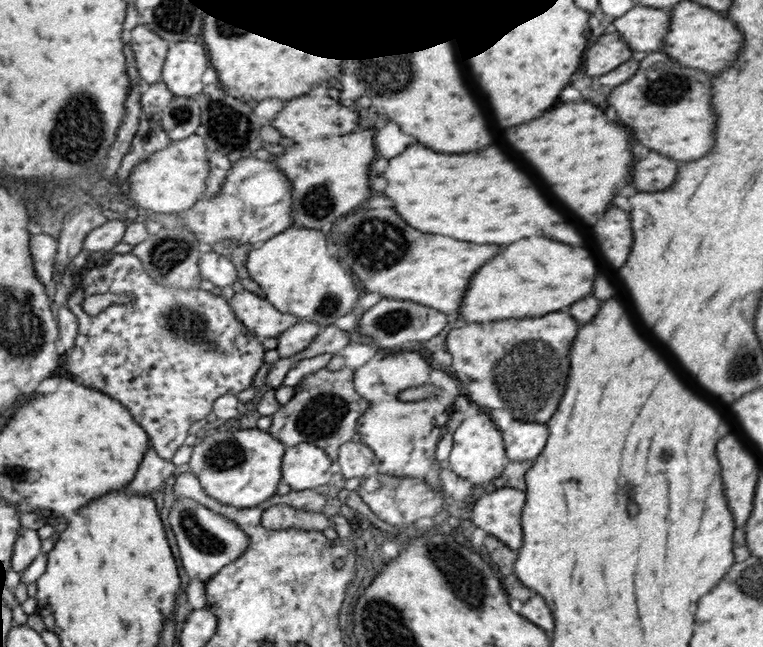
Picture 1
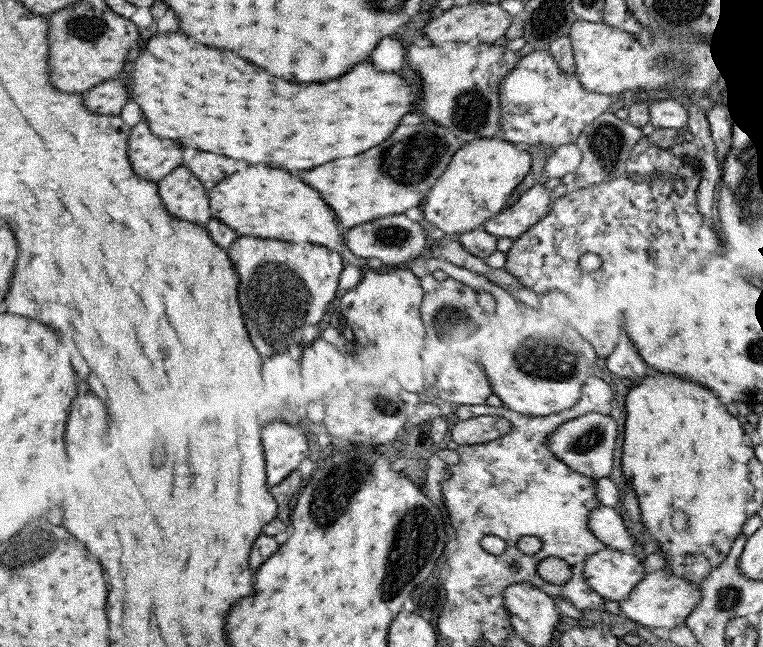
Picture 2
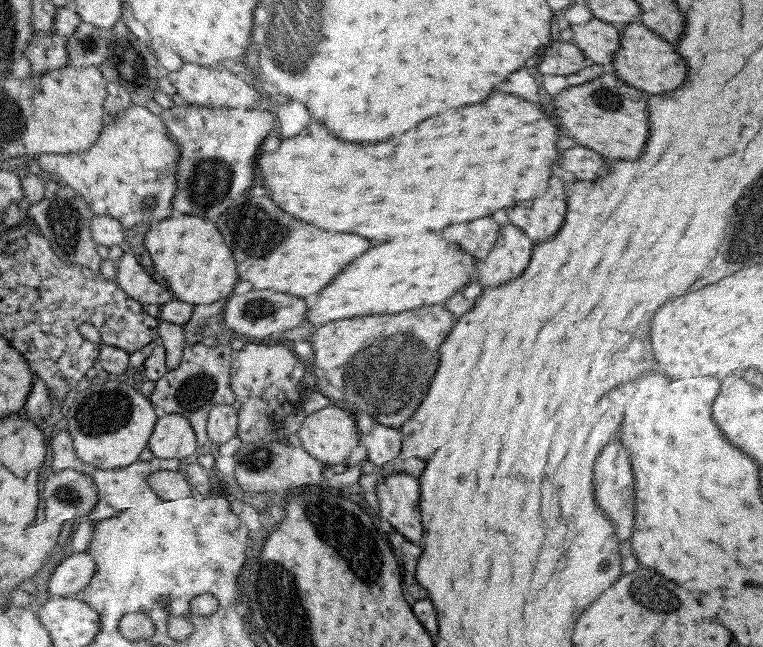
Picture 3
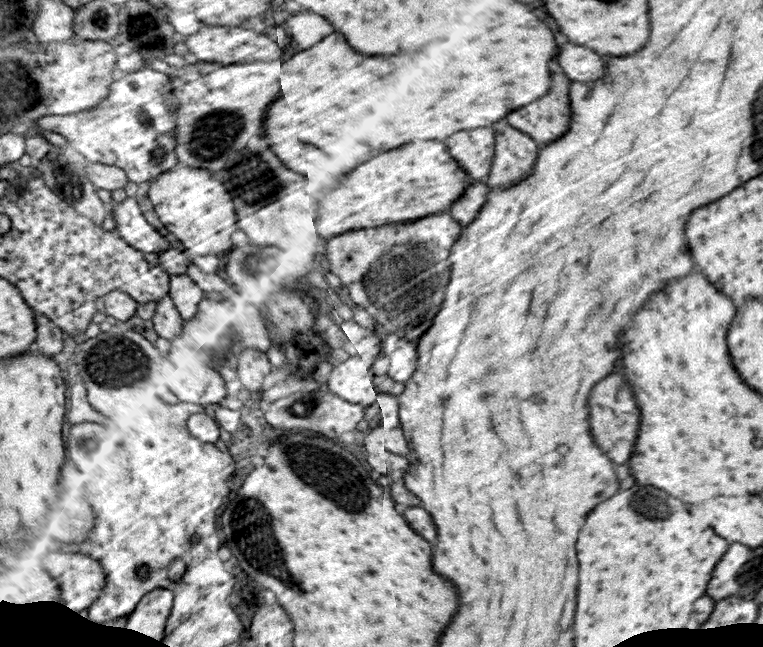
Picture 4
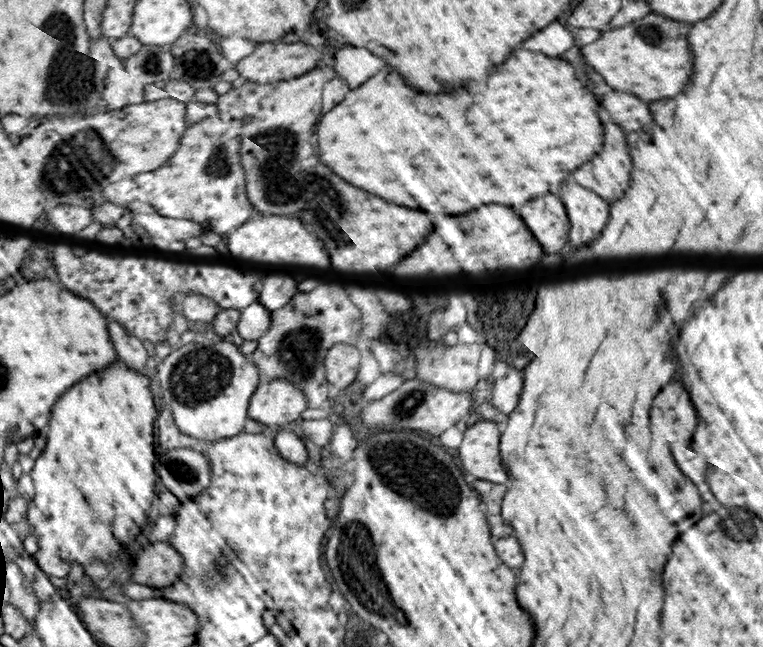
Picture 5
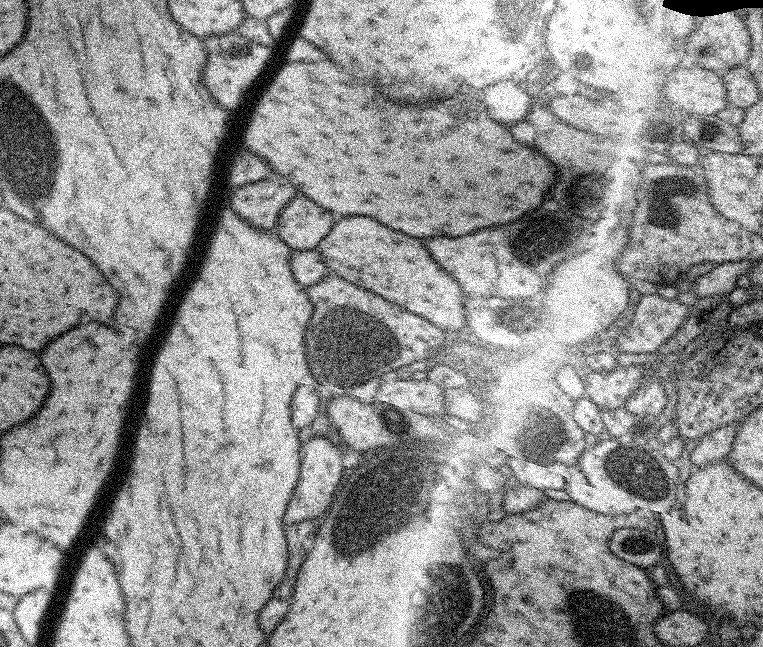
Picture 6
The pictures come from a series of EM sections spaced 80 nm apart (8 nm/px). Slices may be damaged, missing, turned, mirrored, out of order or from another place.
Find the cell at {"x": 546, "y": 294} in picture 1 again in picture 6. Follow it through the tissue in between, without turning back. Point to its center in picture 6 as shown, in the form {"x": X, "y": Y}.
{"x": 395, "y": 267}

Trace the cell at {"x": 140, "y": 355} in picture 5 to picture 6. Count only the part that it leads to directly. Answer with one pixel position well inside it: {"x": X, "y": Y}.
{"x": 717, "y": 445}

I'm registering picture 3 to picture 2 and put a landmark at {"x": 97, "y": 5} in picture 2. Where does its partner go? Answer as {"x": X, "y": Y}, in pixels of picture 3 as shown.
{"x": 610, "y": 81}

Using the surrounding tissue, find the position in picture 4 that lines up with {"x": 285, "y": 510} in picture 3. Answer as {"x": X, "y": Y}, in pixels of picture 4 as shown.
{"x": 275, "y": 459}

